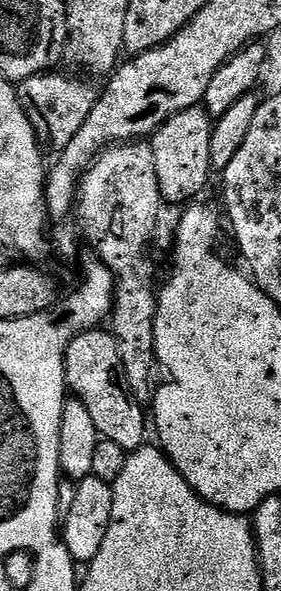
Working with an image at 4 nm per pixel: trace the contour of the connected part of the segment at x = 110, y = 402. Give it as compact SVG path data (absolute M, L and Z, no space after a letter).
M108 329L86 330L76 335L69 343L65 353L65 385L71 391L72 397L79 399L83 408L87 408L87 412L91 412L91 420L95 420L95 428L104 441L119 444L119 448L130 452L146 445L147 410L131 392L129 382L125 379L123 360L119 360L119 344Z

